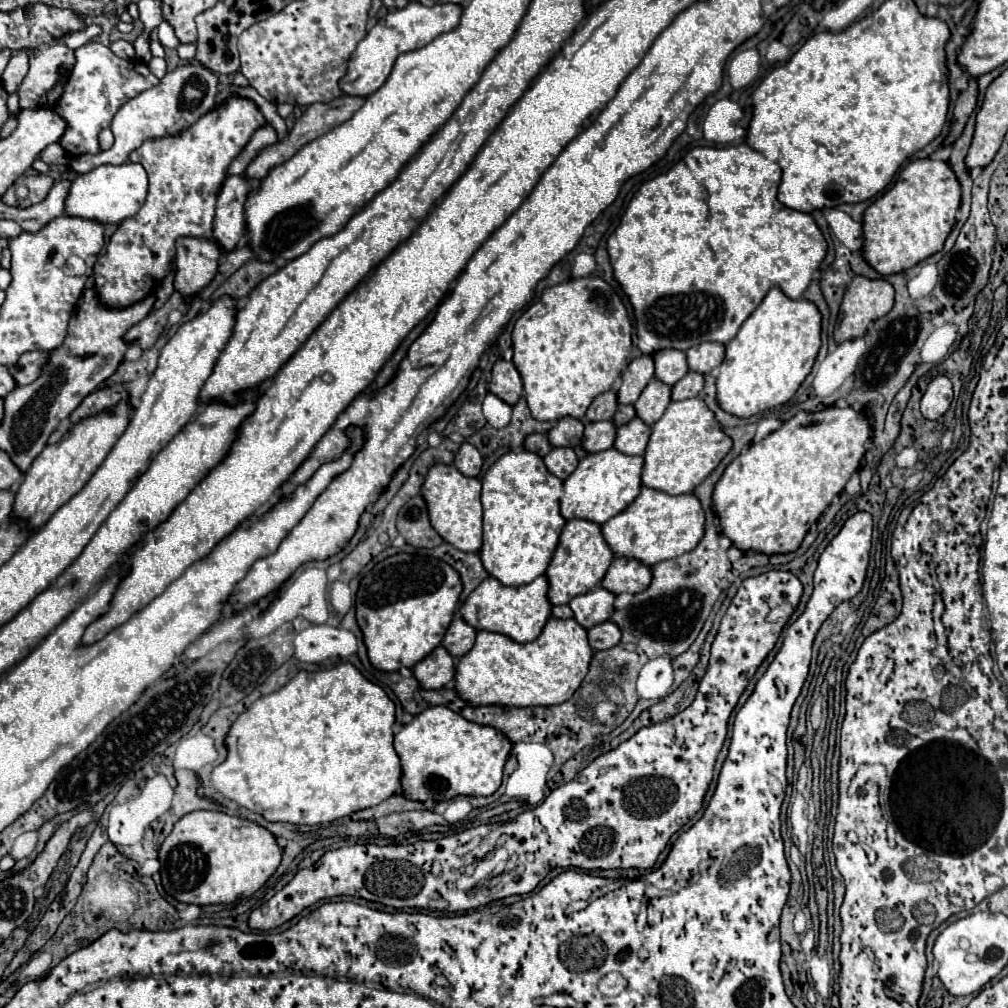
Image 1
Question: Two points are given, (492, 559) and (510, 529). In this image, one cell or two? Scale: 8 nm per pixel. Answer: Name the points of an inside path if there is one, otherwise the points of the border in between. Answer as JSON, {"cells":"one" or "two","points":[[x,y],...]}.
{"cells":"one","points":[[496,543]]}

